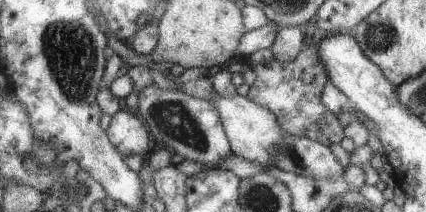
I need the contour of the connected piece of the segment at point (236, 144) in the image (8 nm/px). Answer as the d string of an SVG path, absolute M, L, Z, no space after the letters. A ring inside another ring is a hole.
M214 92L213 100L210 103L219 113L232 154L254 162L262 169L273 167L271 158L276 156L283 134L275 115L269 109L238 94L234 97L222 97Z

